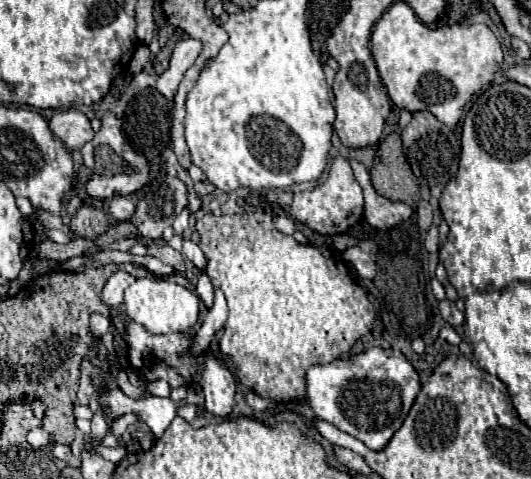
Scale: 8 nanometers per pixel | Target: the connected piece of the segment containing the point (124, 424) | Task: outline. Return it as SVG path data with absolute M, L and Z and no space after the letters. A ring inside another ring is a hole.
M126 414L122 416L119 420L116 420L112 427L109 428L107 434L122 435L126 432L129 425L139 422L139 418L136 414Z

